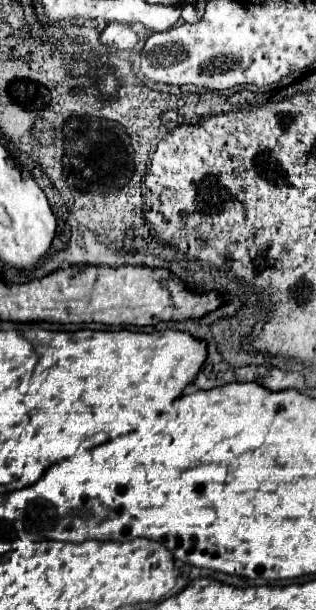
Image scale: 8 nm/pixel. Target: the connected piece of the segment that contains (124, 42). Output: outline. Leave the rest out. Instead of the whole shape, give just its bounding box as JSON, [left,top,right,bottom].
[101,22,137,50]

